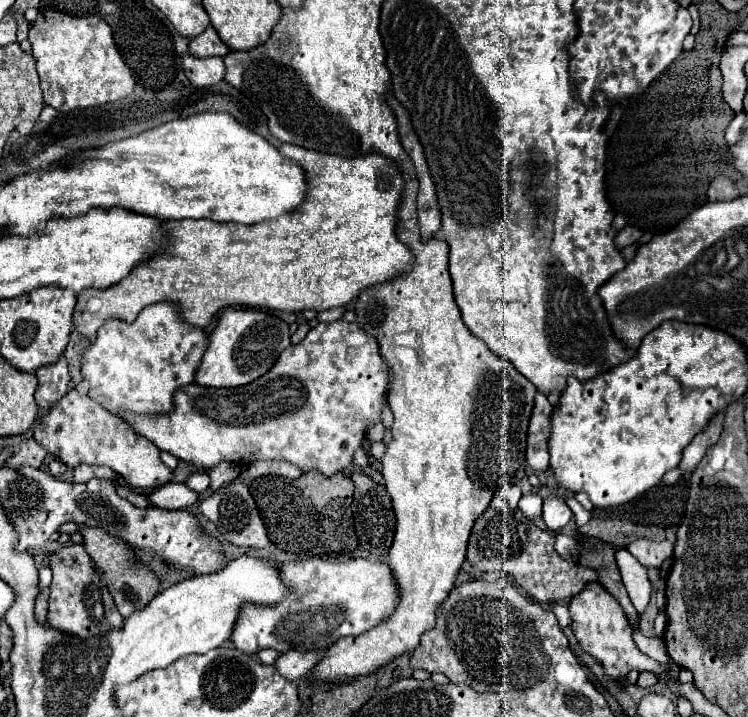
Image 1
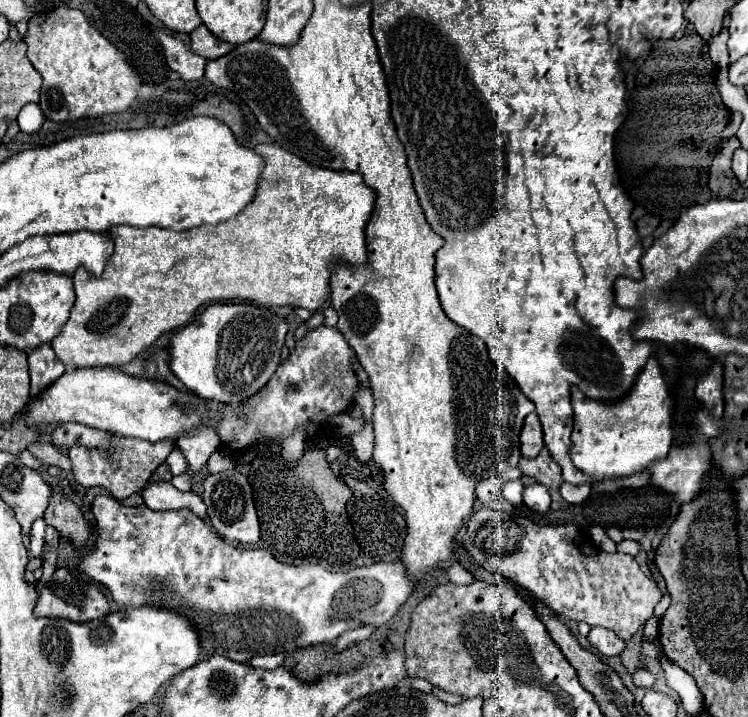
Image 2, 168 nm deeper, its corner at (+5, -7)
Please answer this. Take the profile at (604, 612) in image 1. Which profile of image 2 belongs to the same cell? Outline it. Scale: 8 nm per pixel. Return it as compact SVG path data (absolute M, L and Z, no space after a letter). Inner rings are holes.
M592 627L590 635L588 635L588 641L604 657L620 655L626 647L626 643L620 637L616 637L614 631L608 631L606 627Z

